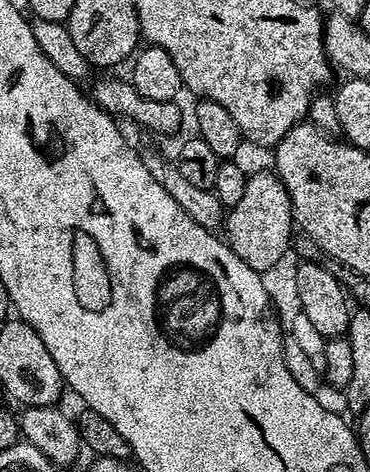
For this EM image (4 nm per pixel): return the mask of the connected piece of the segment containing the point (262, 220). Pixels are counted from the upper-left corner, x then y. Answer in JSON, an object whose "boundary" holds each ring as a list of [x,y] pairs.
{"boundary":[[[274,171],[252,172],[245,183],[245,195],[241,195],[241,203],[226,210],[225,225],[226,221],[225,240],[237,259],[249,263],[249,267],[256,269],[260,275],[266,274],[266,269],[273,268],[286,255],[293,238],[291,200],[279,174]]]}

